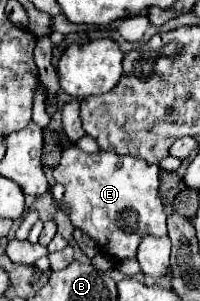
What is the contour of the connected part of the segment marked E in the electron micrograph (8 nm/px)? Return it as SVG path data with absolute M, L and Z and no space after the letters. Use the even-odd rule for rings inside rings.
M69 147L63 151L61 163L55 167L53 177L57 183L65 187L65 199L63 205L69 209L69 219L71 221L107 221L105 225L105 251L123 261L123 259L133 259L137 255L137 247L147 235L155 237L165 237L167 235L167 225L165 225L165 211L163 203L159 197L159 165L149 165L137 157L131 155L119 155L115 151L99 151L99 153L83 153L77 147ZM125 221L135 221L131 225L133 229L127 229Z

